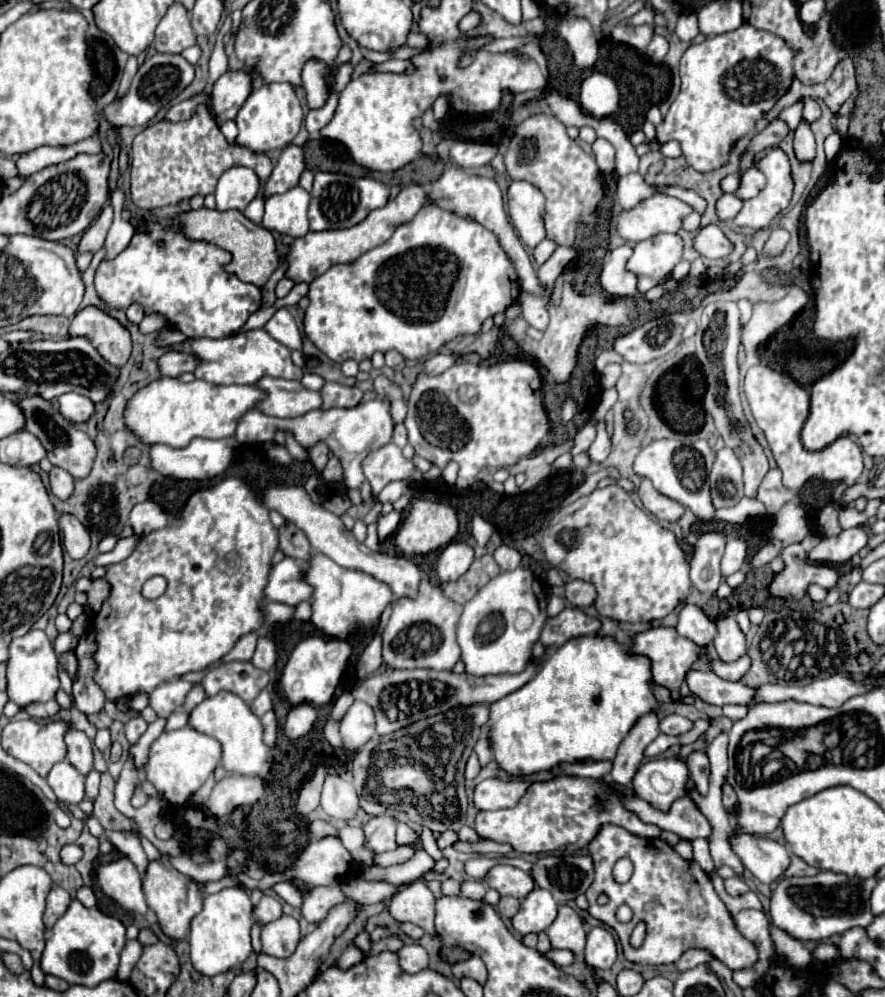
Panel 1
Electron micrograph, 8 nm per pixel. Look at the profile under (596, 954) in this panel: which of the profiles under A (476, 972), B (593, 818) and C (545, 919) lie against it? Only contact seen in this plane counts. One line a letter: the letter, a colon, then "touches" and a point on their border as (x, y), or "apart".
A: apart
B: apart
C: apart

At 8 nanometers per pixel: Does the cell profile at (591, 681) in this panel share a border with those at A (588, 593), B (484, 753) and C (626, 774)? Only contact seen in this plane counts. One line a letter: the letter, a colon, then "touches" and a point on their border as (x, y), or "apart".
A: apart
B: touches (490, 745)
C: touches (628, 731)

